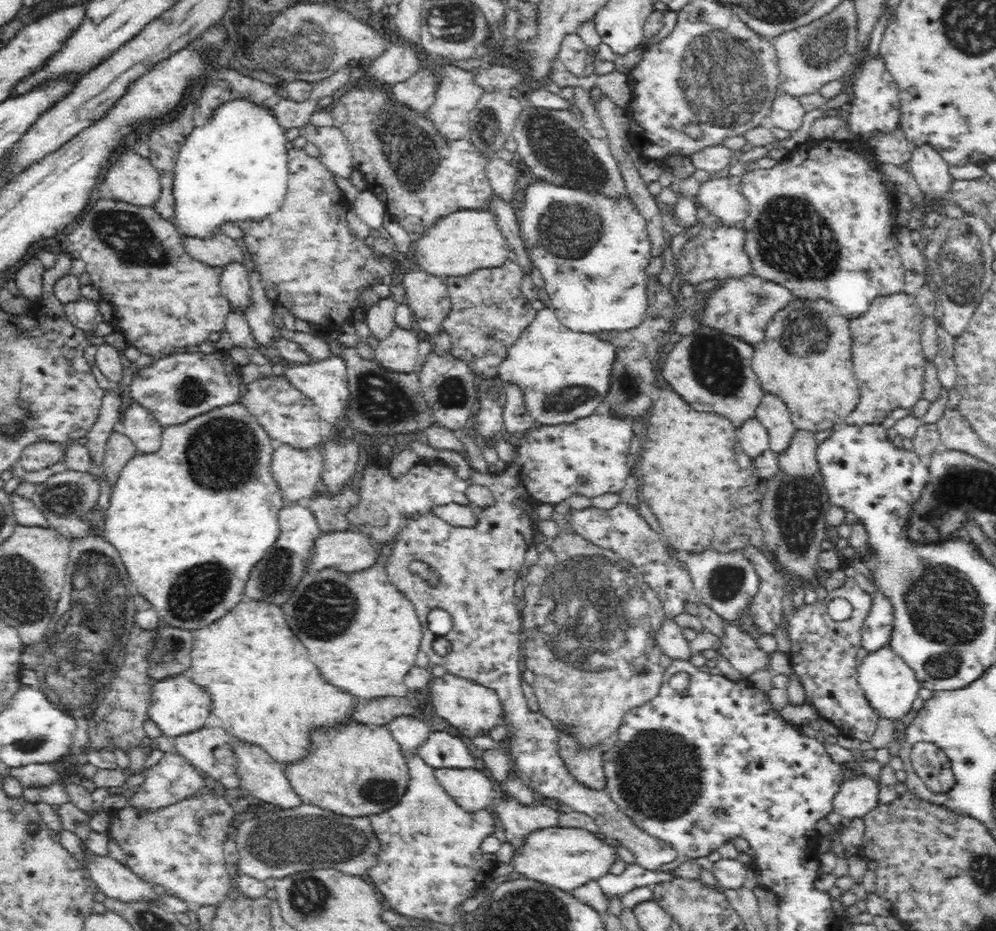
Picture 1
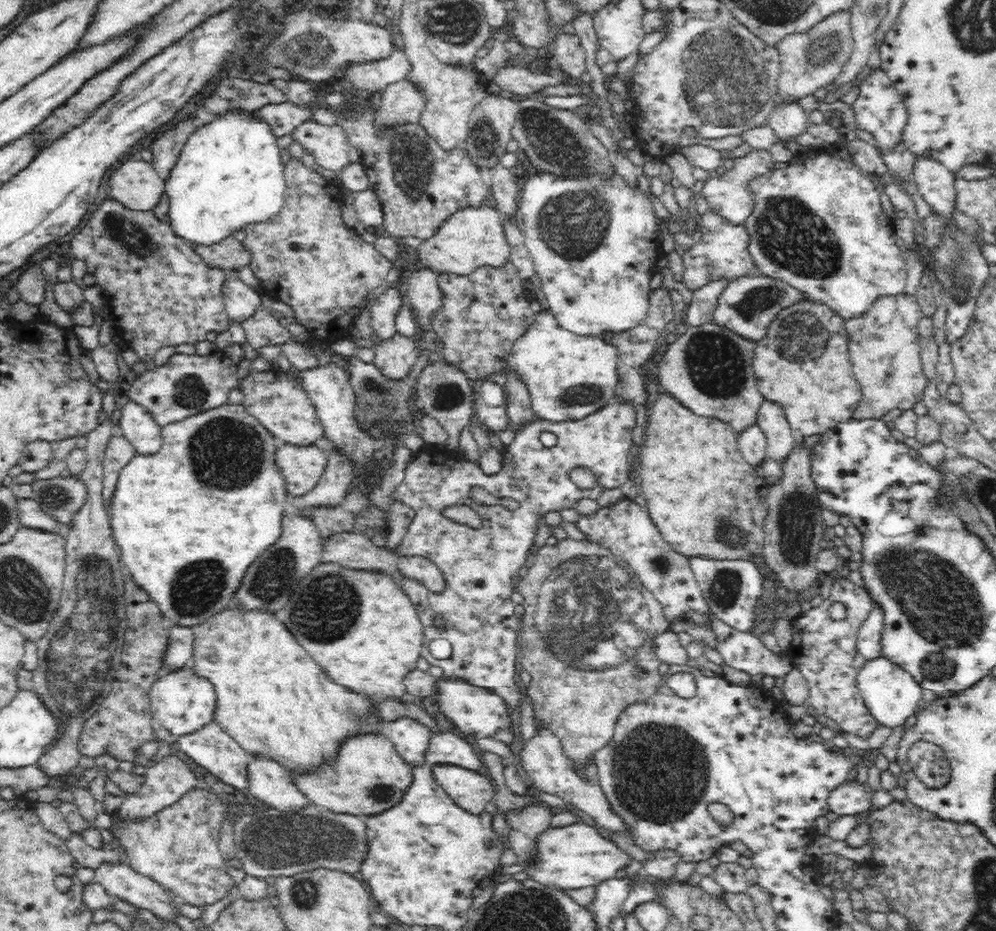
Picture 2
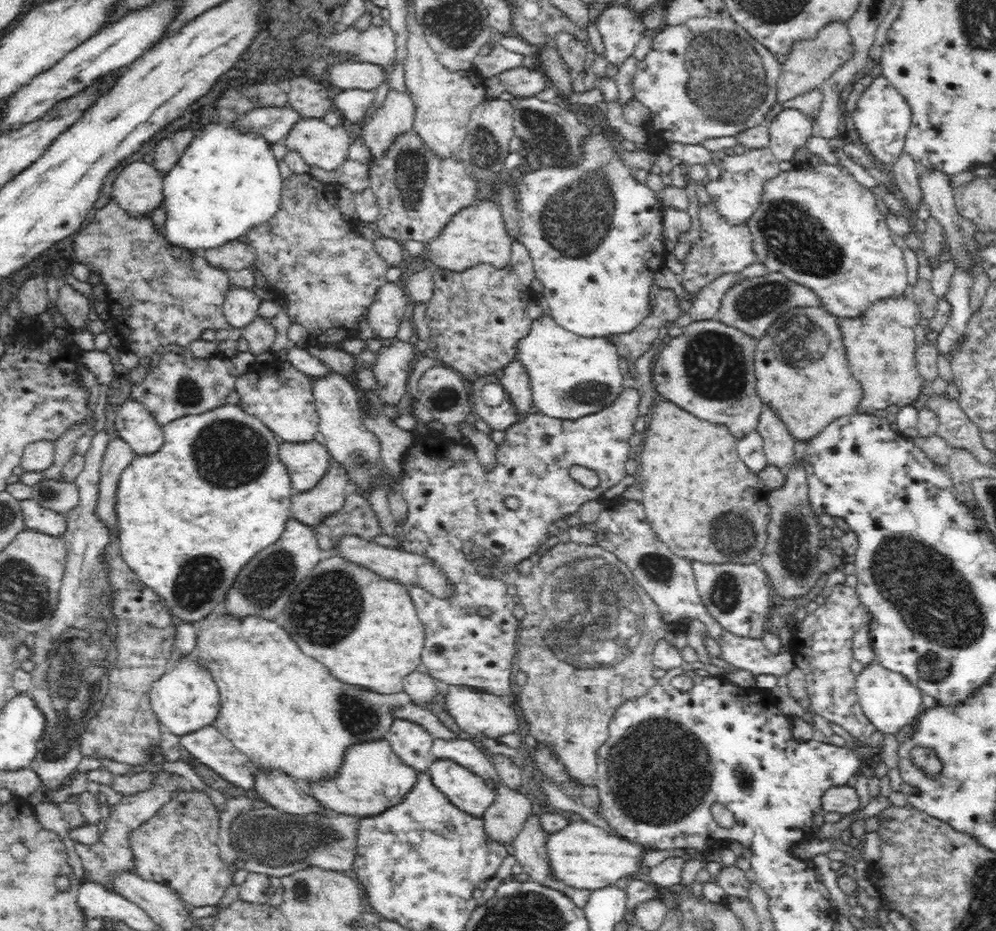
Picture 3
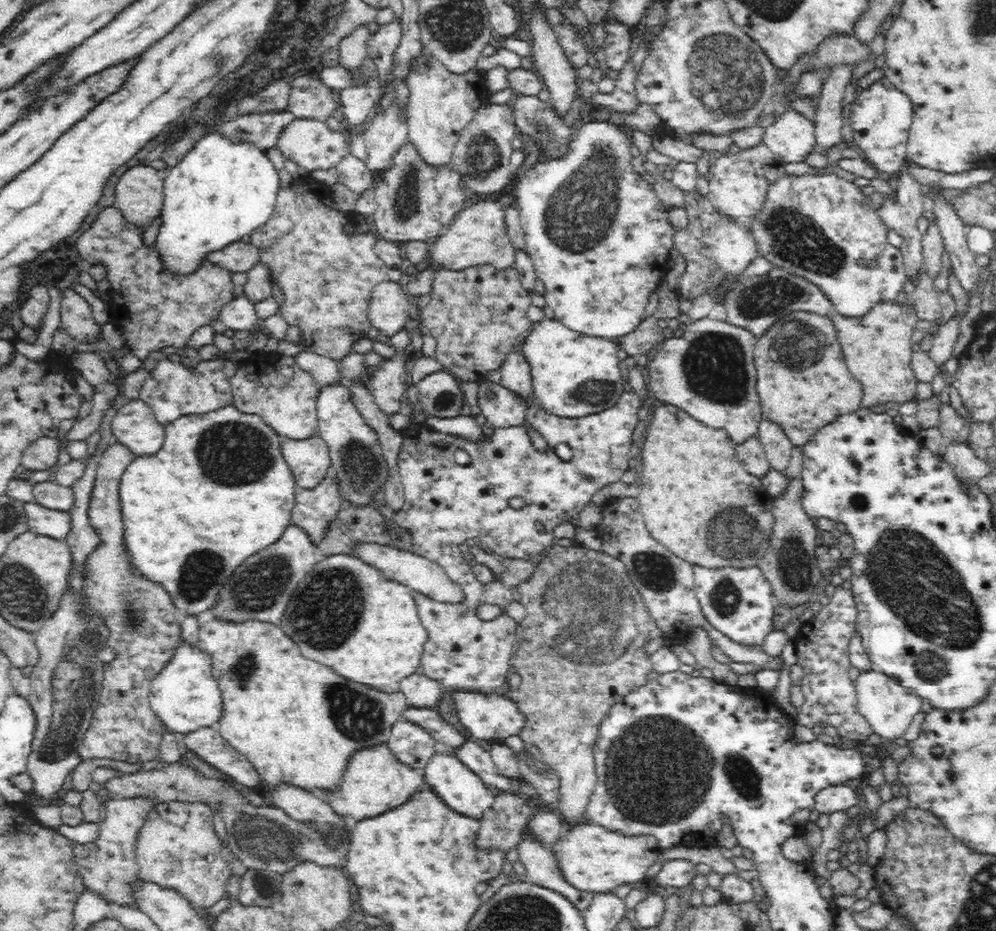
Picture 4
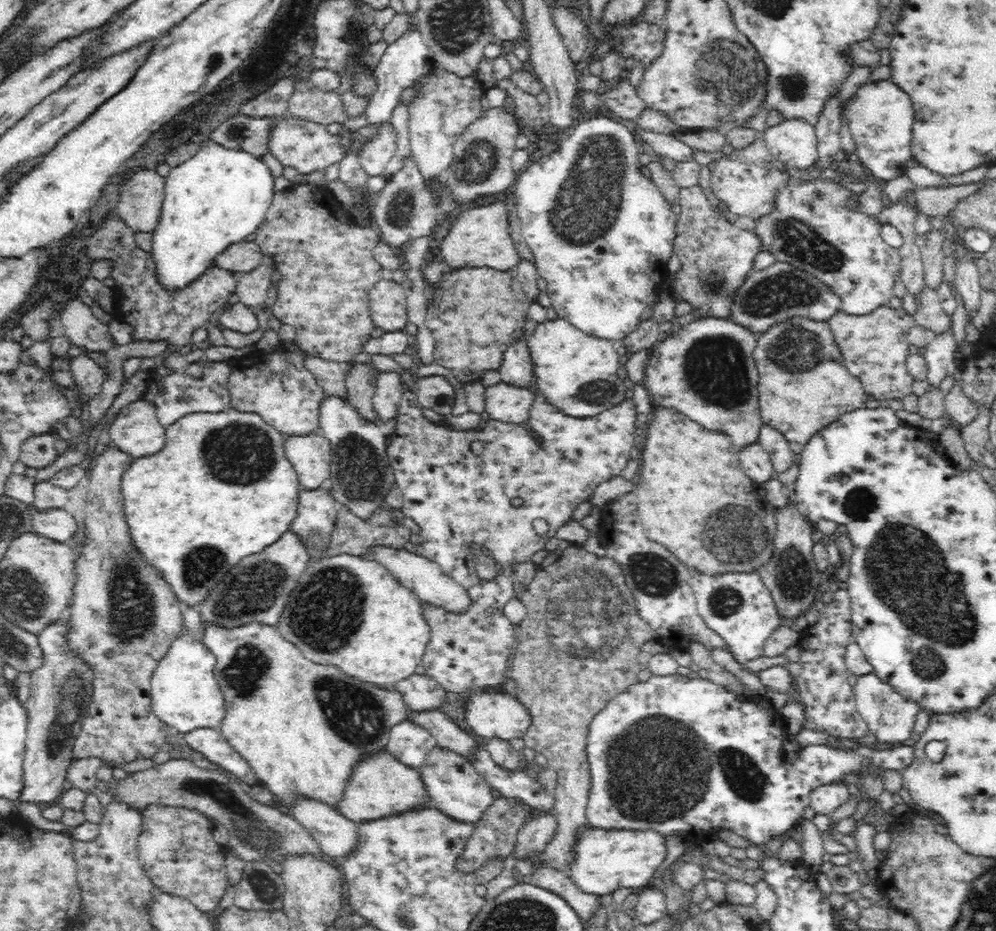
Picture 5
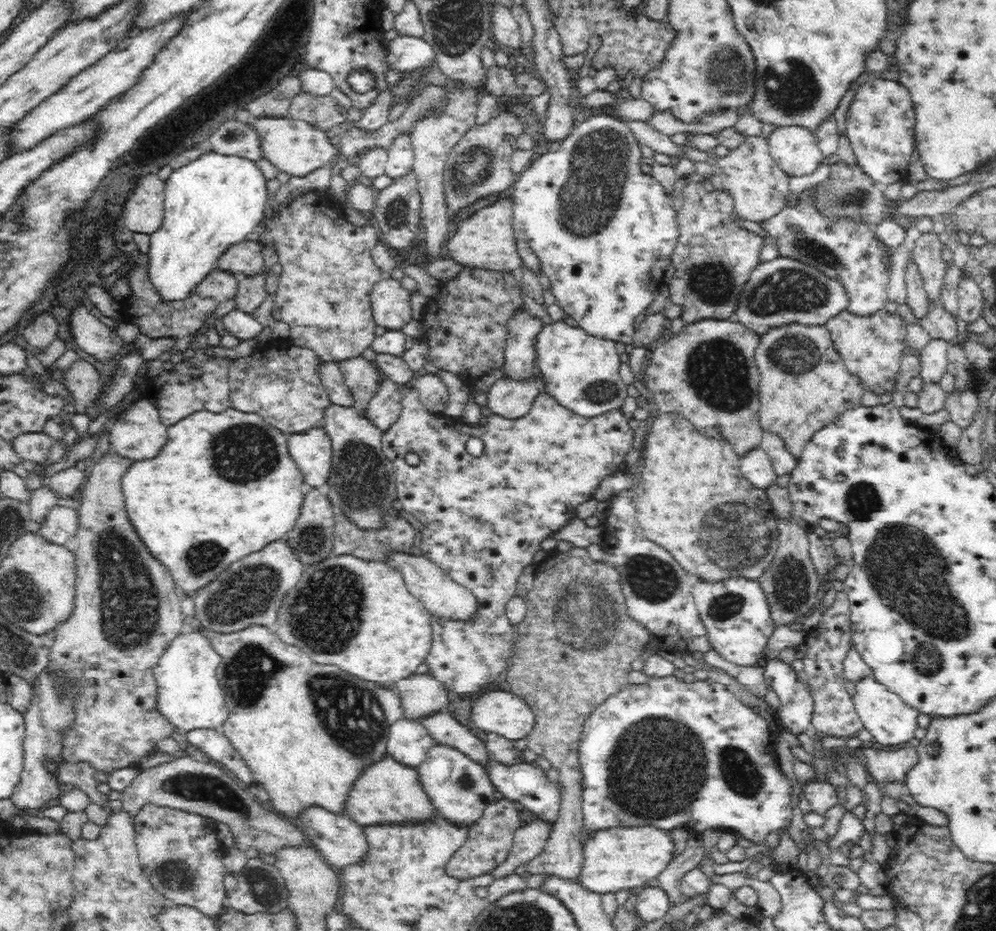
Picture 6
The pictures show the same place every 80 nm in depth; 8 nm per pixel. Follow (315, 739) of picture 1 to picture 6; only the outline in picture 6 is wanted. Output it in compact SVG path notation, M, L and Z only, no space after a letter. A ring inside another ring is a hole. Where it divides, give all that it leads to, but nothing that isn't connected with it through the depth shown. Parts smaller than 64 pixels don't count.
M390 754L366 765L352 783L344 805L344 814L362 827L375 824L422 821L435 814L430 797L423 789L418 771L398 762Z

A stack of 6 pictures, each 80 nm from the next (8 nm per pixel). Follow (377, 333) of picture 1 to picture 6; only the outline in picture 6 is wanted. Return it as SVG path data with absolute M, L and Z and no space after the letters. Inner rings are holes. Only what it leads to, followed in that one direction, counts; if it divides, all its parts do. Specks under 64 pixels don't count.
M385 276L372 287L369 299L378 326L387 330L402 330L410 322L409 292L400 281Z

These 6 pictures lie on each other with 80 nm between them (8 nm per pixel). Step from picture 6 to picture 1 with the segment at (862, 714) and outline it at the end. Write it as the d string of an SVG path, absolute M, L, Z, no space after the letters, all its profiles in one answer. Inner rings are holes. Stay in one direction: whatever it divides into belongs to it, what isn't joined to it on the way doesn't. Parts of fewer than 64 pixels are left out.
M892 644L868 652L857 668L858 682L866 698L881 717L908 721L919 703L920 685L914 669L894 651Z

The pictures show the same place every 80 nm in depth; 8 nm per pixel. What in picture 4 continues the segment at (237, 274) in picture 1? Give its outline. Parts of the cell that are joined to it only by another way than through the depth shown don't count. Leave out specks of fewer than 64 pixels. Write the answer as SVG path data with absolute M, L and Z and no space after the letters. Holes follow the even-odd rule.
M246 293L232 297L222 308L220 319L232 330L252 330L260 319L254 309L255 302Z

